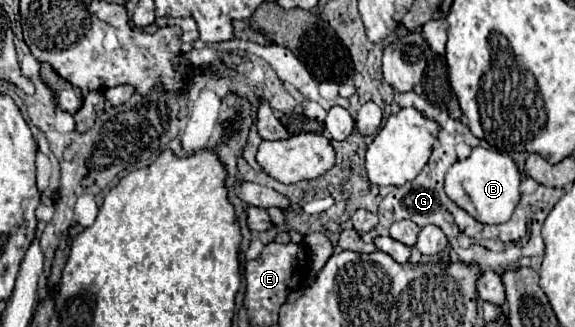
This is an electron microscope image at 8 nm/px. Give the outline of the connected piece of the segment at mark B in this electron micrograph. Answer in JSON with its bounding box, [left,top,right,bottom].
[444,146,520,224]

